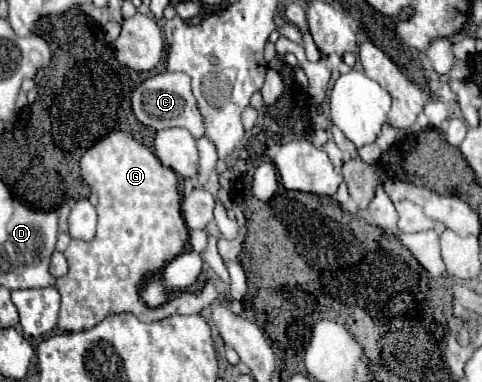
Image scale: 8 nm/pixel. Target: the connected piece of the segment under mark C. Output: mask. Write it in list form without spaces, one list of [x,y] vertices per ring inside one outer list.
[[[164,71],[164,73],[156,73],[156,75],[148,77],[146,81],[142,81],[142,85],[136,87],[132,93],[132,111],[142,125],[146,125],[154,131],[170,129],[170,127],[184,127],[196,139],[200,139],[204,135],[202,115],[198,111],[196,99],[190,89],[190,77],[186,73]]]

